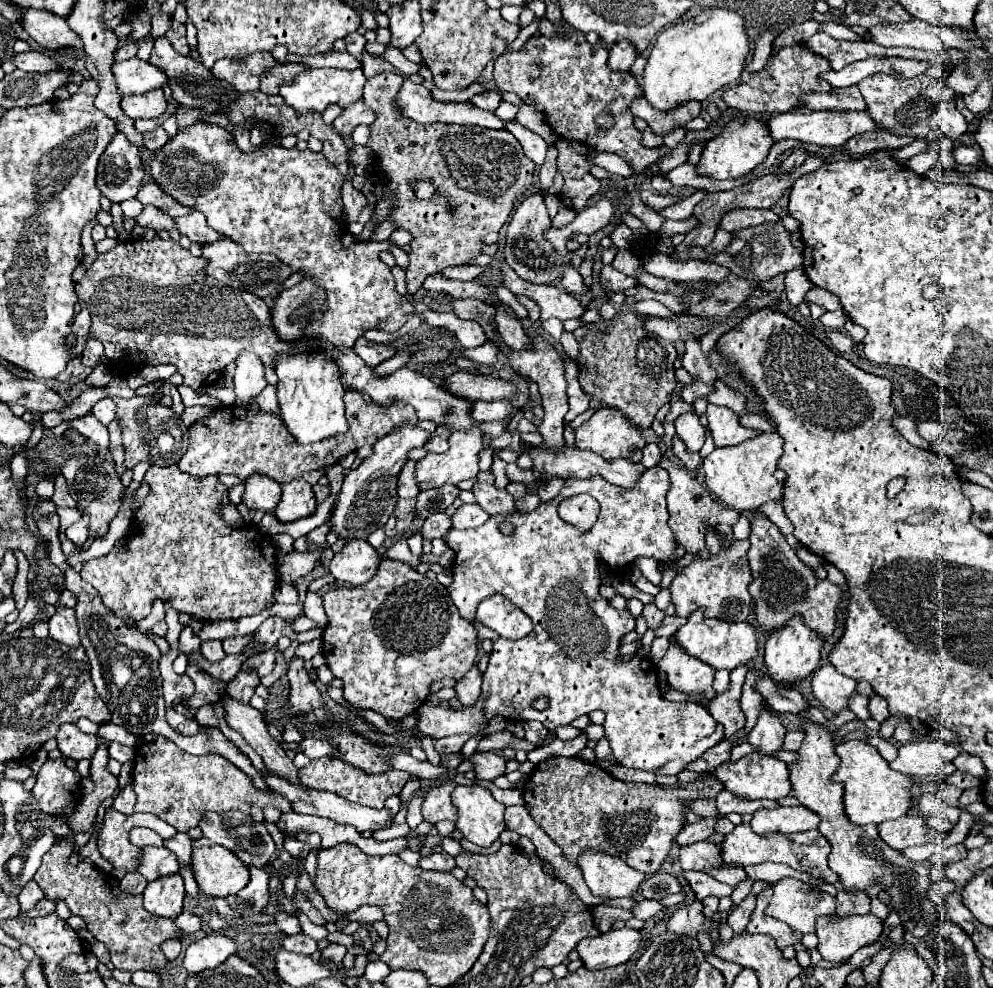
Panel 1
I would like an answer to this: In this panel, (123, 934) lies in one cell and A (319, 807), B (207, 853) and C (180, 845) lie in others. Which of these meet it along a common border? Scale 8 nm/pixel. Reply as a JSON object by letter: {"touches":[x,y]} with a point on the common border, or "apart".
{"A":"apart","B":"apart","C":"apart"}

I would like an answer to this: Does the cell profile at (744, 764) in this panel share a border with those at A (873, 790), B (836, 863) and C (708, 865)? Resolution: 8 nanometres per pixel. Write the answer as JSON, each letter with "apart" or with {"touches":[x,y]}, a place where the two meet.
{"A":"apart","B":{"touches":[789,778]},"C":"apart"}

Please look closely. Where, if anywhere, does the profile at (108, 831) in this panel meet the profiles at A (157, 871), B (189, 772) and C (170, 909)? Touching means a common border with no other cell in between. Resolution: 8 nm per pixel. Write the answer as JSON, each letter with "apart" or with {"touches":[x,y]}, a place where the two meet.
{"A":{"touches":[140,860]},"B":{"touches":[159,818]},"C":"apart"}

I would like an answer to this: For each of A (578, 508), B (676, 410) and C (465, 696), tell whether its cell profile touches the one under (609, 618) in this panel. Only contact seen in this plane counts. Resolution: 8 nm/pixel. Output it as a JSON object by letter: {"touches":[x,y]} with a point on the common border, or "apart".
{"A":{"touches":[572,523]},"B":"apart","C":{"touches":[480,694]}}

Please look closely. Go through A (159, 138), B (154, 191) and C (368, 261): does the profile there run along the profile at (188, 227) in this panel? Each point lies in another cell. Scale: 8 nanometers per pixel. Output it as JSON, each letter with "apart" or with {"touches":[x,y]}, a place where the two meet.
{"A":"apart","B":{"touches":[185,215]},"C":{"touches":[210,225]}}

